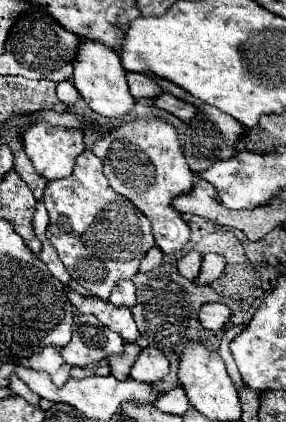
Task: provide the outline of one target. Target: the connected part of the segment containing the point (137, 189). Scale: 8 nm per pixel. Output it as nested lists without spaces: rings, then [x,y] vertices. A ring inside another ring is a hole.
[[[137,119],[129,125],[105,133],[95,141],[91,151],[101,159],[109,185],[119,195],[127,197],[151,221],[155,245],[165,255],[183,249],[191,237],[191,227],[183,219],[183,215],[179,215],[179,211],[171,207],[171,199],[175,199],[175,195],[185,195],[187,191],[191,191],[195,177],[185,161],[175,127],[161,119]]]

